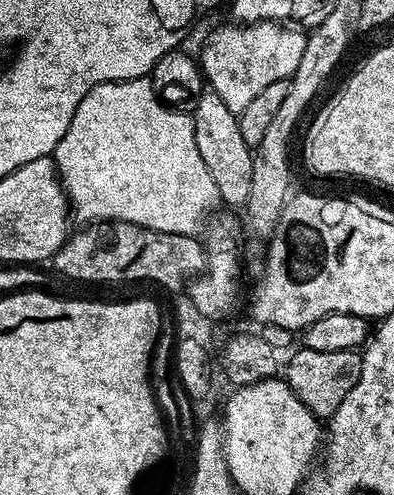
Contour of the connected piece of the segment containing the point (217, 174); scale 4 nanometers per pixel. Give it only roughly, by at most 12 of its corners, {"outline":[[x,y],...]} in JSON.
{"outline":[[203,88],[194,112],[200,159],[221,202],[245,206],[254,155],[238,114]]}

